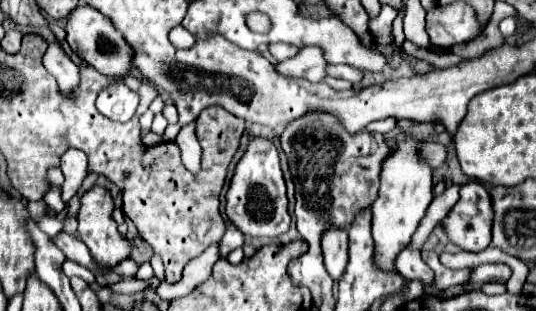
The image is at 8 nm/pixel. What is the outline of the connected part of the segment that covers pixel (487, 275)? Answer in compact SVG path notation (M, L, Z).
M480 265L472 271L466 291L480 289L484 283L506 283L510 279L510 275L512 275L512 271L508 265Z

